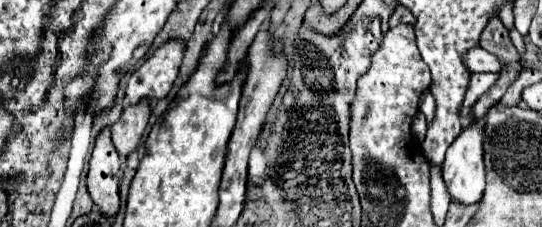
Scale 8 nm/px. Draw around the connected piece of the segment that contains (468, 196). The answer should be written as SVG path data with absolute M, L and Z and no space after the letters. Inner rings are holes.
M471 120L449 146L443 162L443 180L455 204L477 204L485 192L485 166L483 166L483 124Z

